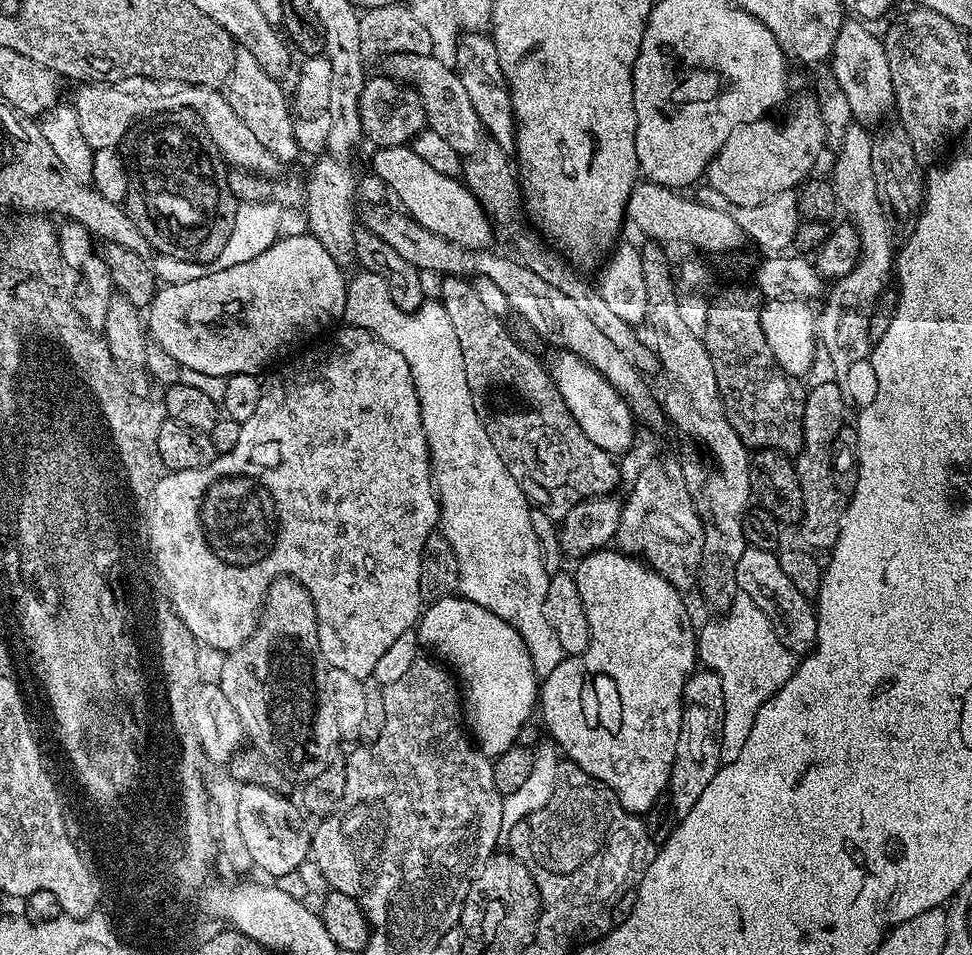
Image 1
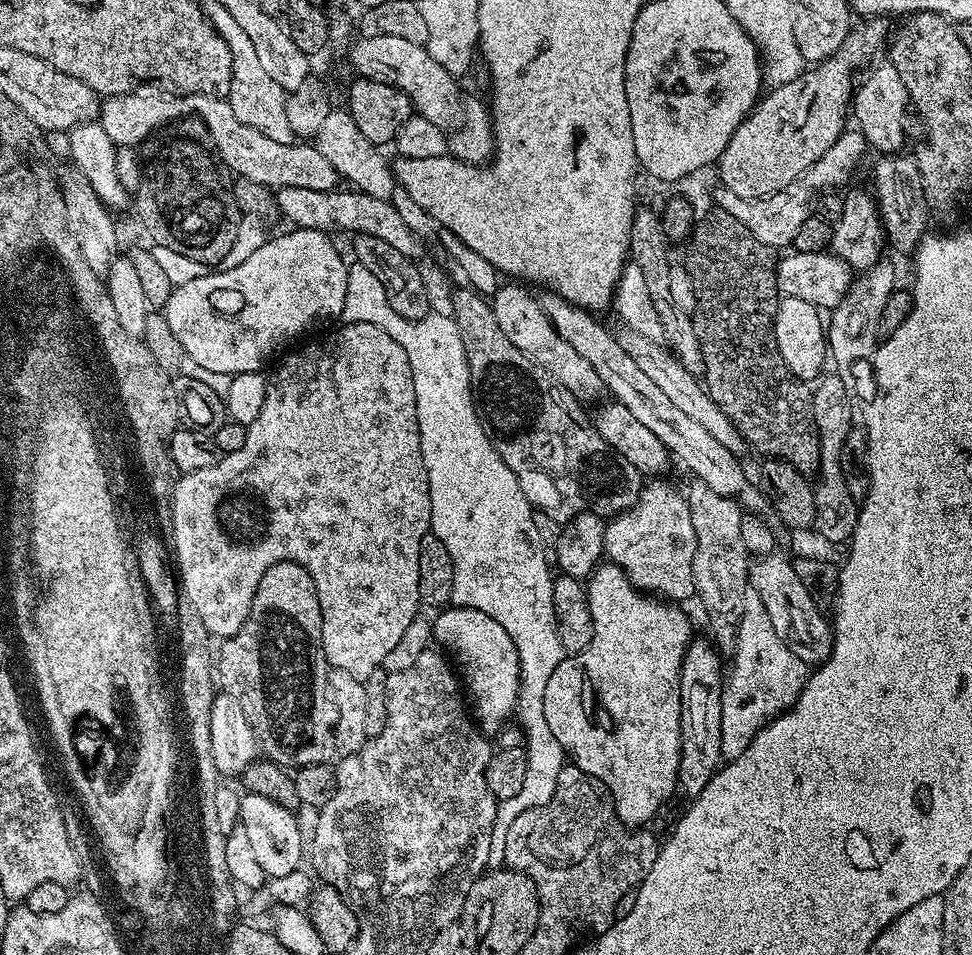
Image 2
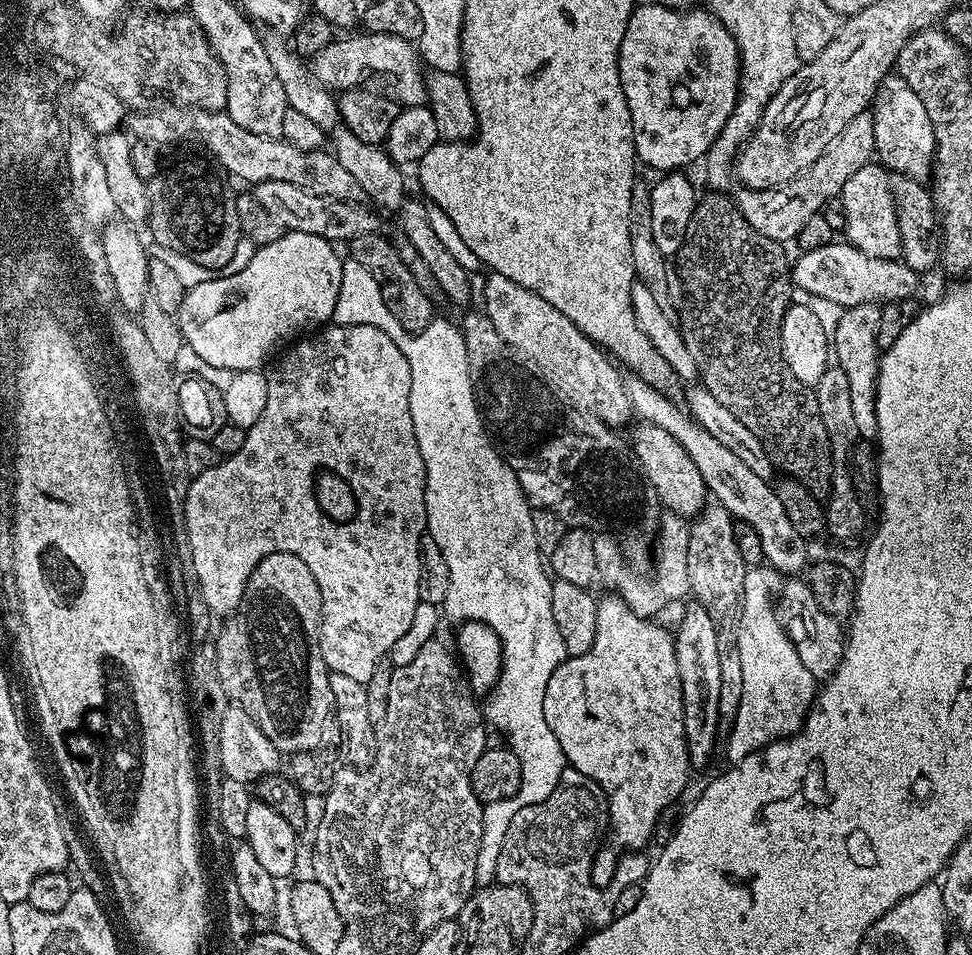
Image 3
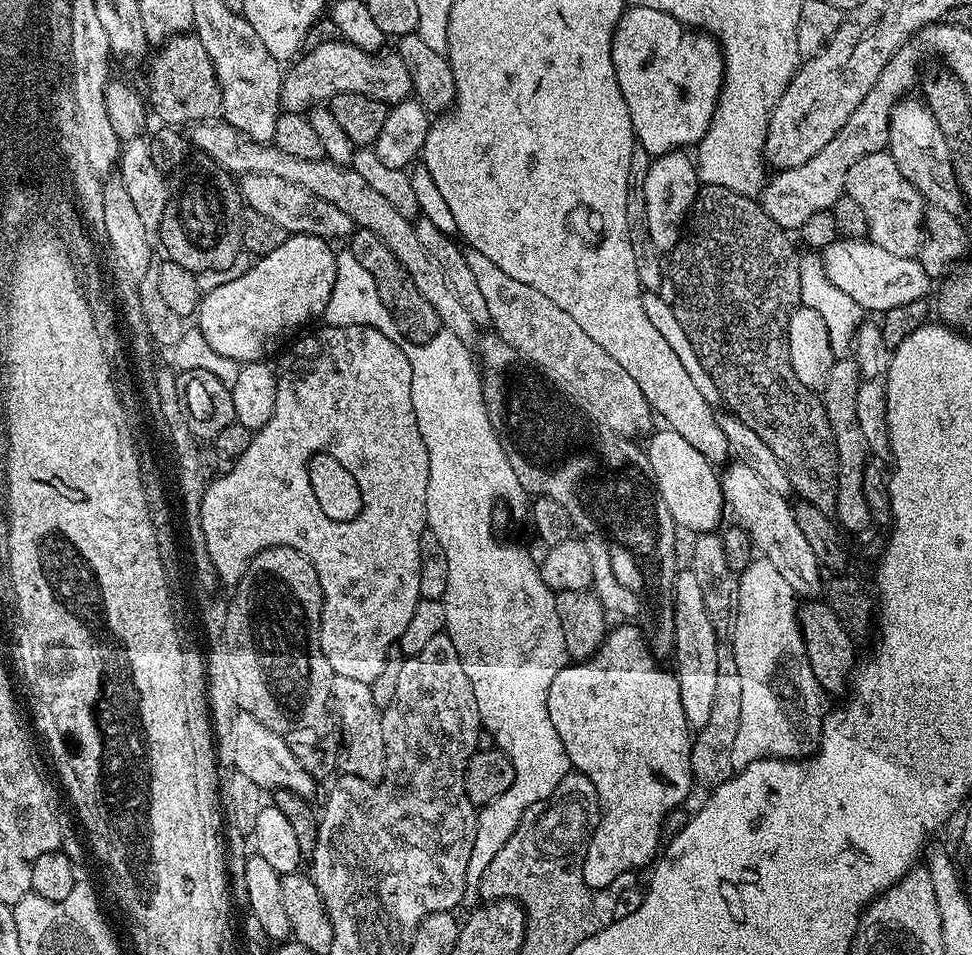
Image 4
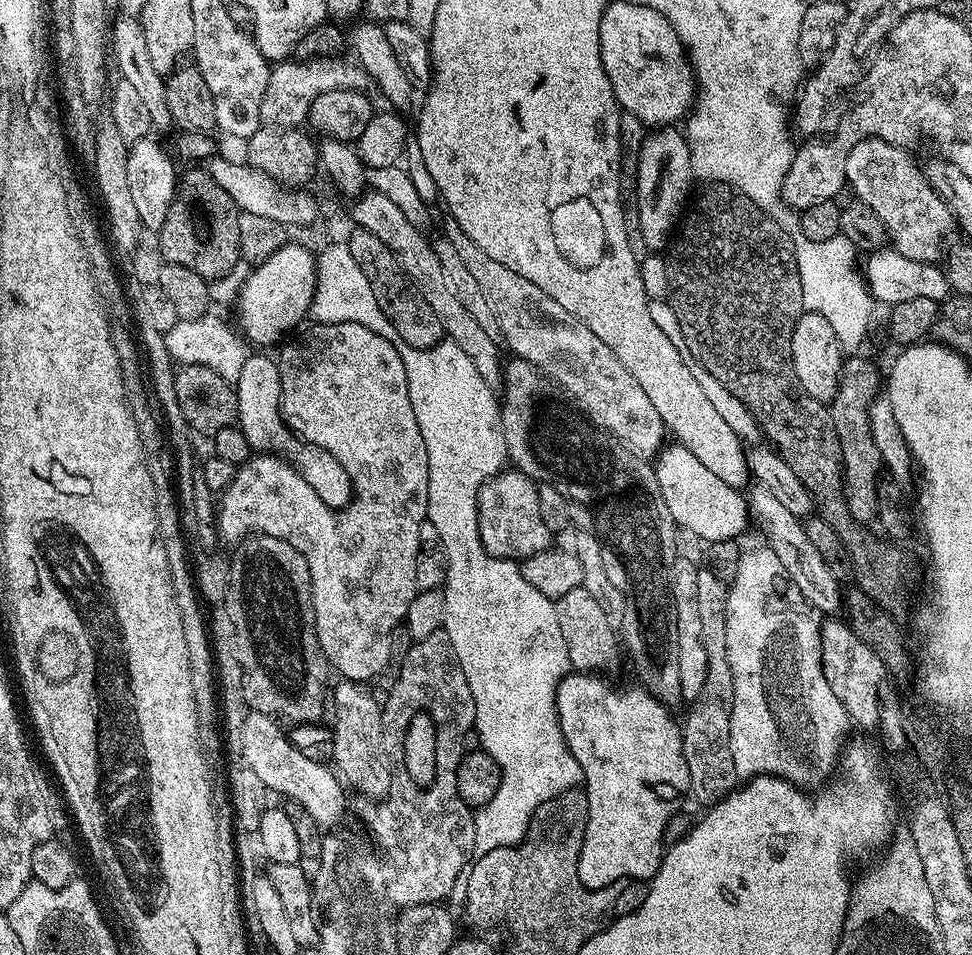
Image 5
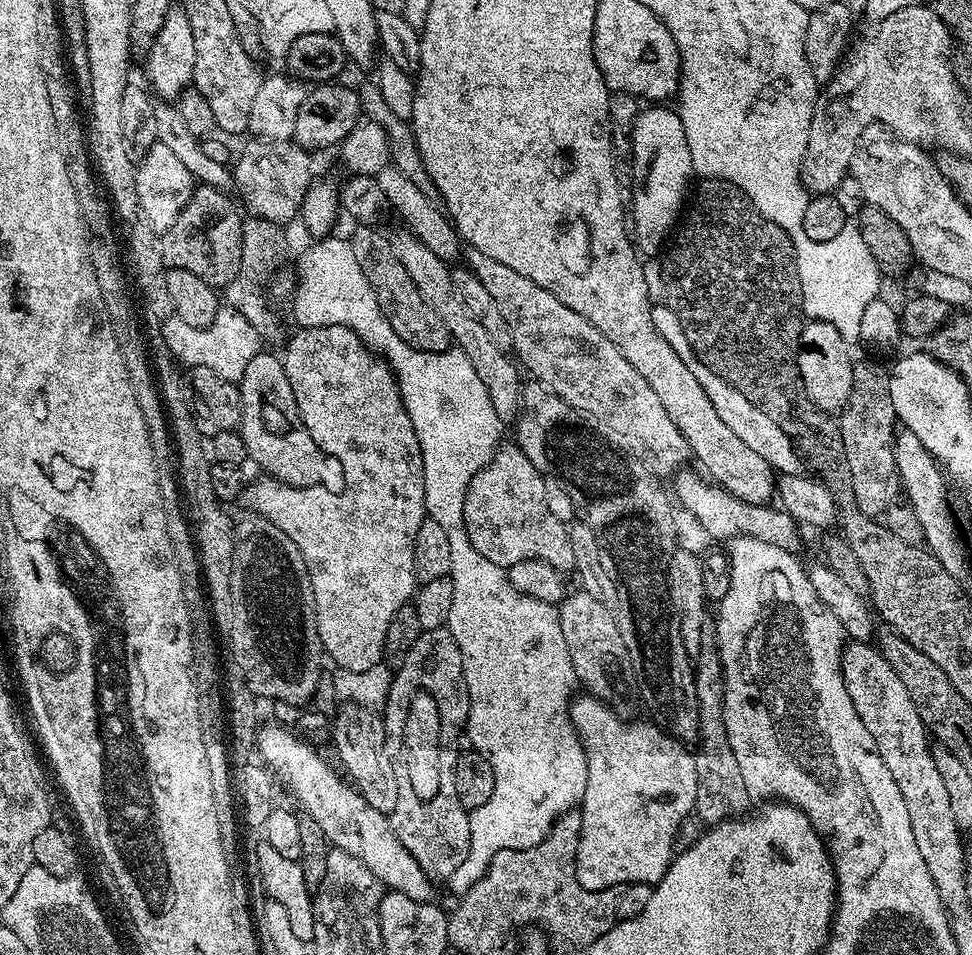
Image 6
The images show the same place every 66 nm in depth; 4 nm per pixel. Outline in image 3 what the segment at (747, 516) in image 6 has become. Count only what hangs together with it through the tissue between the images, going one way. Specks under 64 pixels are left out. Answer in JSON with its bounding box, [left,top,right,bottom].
[630,422,710,518]

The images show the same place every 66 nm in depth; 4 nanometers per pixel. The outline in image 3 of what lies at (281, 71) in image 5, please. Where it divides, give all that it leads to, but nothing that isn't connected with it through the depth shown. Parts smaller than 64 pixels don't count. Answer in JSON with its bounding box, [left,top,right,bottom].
[311,31,428,108]

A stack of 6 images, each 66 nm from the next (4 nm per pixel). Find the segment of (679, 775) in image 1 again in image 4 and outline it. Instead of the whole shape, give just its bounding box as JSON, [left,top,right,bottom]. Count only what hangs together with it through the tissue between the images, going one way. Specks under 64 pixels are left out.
[672,570,718,730]

